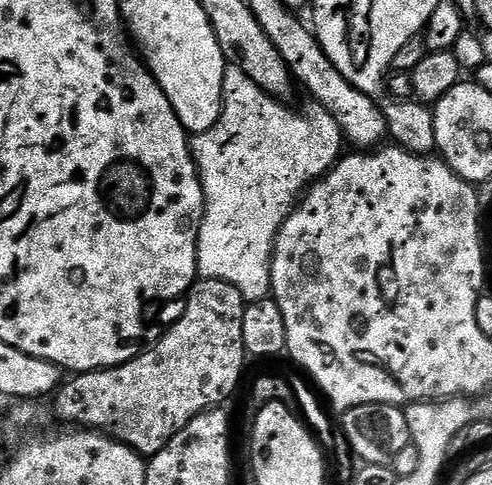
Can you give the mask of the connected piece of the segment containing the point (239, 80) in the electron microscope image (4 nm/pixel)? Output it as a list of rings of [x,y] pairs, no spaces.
[[[227,67],[224,74],[220,118],[216,122],[216,126],[212,126],[212,130],[199,132],[192,140],[194,163],[198,166],[198,176],[202,179],[202,189],[206,195],[206,212],[202,215],[202,225],[198,231],[198,275],[203,280],[219,280],[236,286],[236,290],[240,290],[240,294],[247,302],[265,300],[271,295],[270,259],[274,256],[274,243],[278,237],[278,232],[284,226],[284,222],[288,219],[290,213],[294,211],[303,193],[315,182],[321,180],[338,163],[344,152],[344,137],[340,126],[336,126],[336,118],[332,118],[332,114],[313,110],[314,112],[308,113],[307,116],[301,116],[300,113],[293,112],[292,109],[286,107],[290,106],[287,106],[281,100],[275,100],[264,90],[260,90],[260,86],[256,86],[256,82],[252,82],[252,78],[248,78],[248,74],[244,74],[244,70]]]

